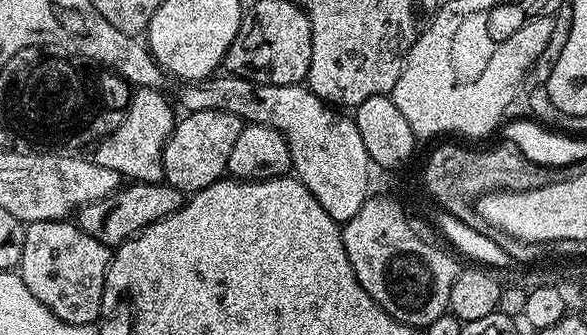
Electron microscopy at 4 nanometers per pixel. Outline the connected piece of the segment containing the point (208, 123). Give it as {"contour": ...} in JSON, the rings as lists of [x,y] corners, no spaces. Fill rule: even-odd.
{"contour":[[[198,109],[182,116],[174,122],[173,136],[167,141],[161,160],[165,170],[164,182],[192,193],[207,189],[207,185],[216,183],[228,172],[228,158],[239,138],[243,121],[237,115],[212,109]]]}

